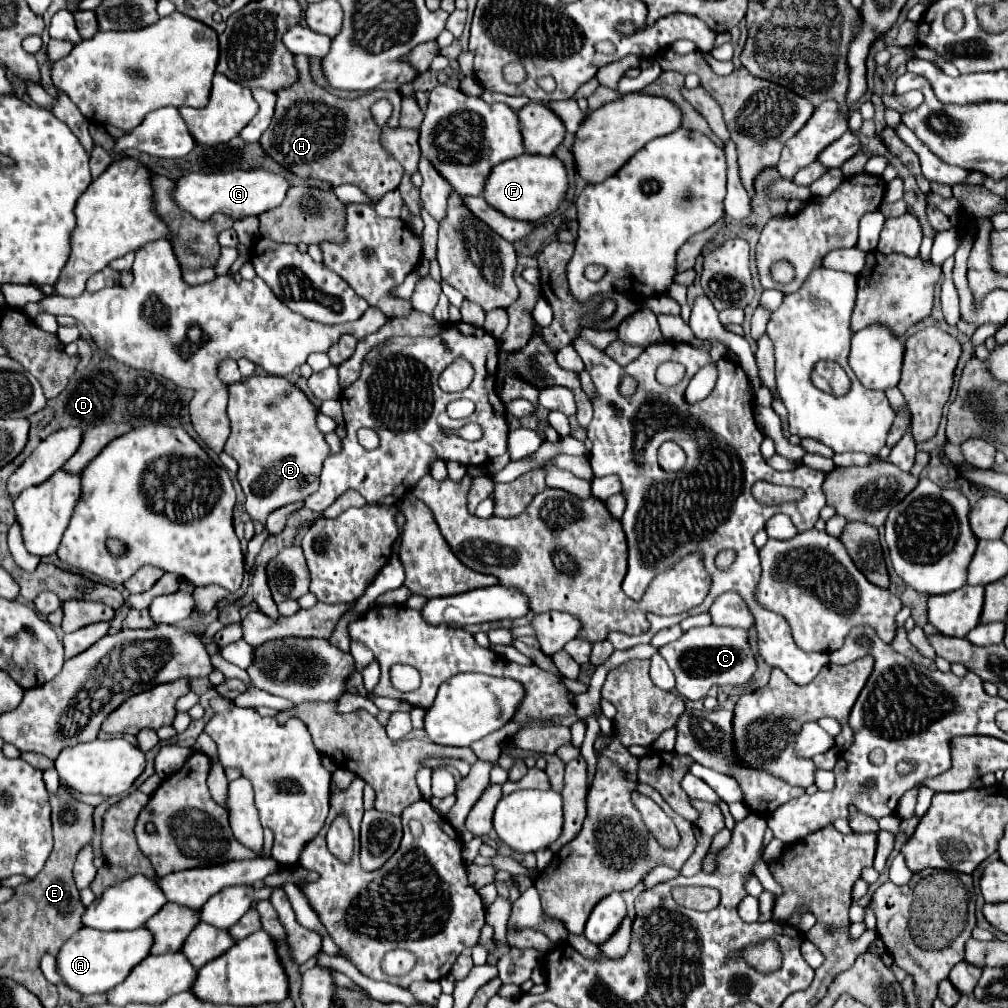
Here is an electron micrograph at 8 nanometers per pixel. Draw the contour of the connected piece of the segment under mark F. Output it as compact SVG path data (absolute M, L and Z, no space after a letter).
M521 154L513 160L505 160L489 172L481 196L489 206L513 220L539 220L559 208L567 192L567 174L563 164L555 156L531 156Z

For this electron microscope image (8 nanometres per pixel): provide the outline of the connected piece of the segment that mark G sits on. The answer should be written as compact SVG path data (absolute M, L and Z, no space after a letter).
M237 170L237 172L229 172L229 174L187 174L181 176L175 182L175 188L171 192L175 204L193 214L199 220L209 220L213 214L225 214L233 220L245 218L245 216L259 216L265 210L277 208L283 198L285 192L289 190L289 182L273 172L267 170Z

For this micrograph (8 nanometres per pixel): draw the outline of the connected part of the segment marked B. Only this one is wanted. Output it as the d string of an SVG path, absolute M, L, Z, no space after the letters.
M249 376L229 386L227 416L231 420L231 434L227 438L225 452L231 454L239 464L237 480L247 496L245 508L253 520L265 524L265 518L273 510L295 504L317 490L321 466L329 454L329 446L323 440L323 434L317 430L315 406L305 398L305 394L299 388L295 388L289 380L279 376Z

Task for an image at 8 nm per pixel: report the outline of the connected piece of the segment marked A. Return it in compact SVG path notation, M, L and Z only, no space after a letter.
M81 928L69 940L63 942L57 954L57 972L63 978L65 986L79 994L107 992L119 982L123 982L129 970L149 954L151 940L153 936L147 928L137 928L129 932L121 932L121 930L101 932L101 930Z

